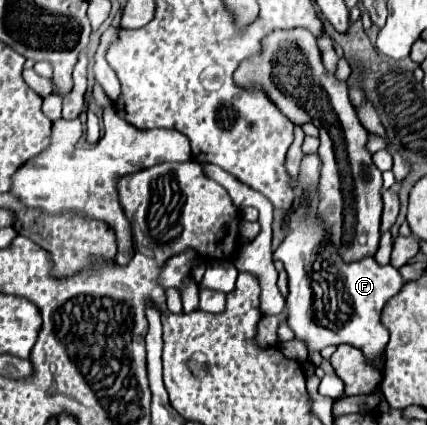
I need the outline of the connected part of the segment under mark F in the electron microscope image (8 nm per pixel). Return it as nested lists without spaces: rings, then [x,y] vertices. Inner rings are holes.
[[[316,197],[300,199],[290,219],[290,231],[274,251],[274,259],[280,259],[288,273],[288,325],[298,339],[308,343],[308,351],[348,343],[364,351],[366,359],[378,367],[382,349],[388,343],[388,329],[382,325],[382,309],[400,293],[406,281],[396,267],[378,265],[374,257],[346,263],[332,245],[324,221],[318,217],[316,201]],[[316,261],[326,261],[326,271],[316,271]]]

